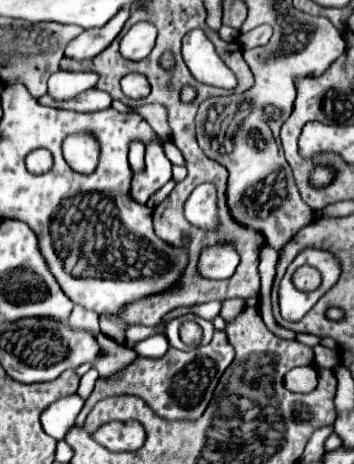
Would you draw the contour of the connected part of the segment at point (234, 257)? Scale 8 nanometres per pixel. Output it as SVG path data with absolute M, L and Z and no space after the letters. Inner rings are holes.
M229 245L209 247L209 251L201 253L201 275L207 279L227 279L233 275L239 263L239 255Z

